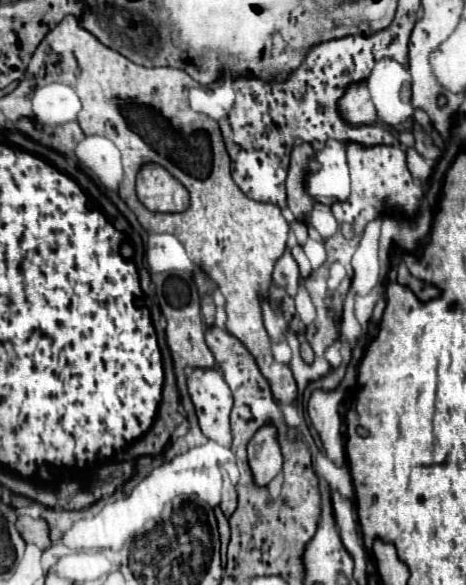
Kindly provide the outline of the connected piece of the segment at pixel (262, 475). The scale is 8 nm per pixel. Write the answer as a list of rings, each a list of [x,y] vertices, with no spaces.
[[[273,425],[261,427],[253,435],[247,453],[249,453],[249,467],[255,483],[259,487],[267,487],[283,465],[283,457],[275,439],[275,427]]]

